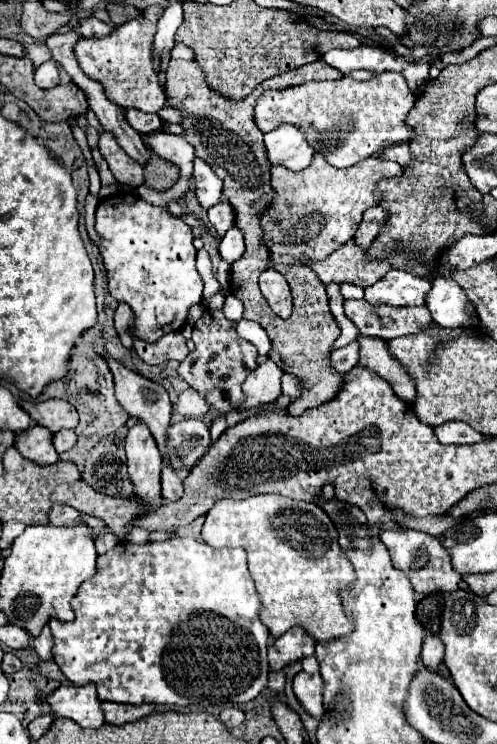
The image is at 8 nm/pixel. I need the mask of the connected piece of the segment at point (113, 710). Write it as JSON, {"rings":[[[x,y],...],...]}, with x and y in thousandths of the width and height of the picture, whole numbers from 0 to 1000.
{"rings":[[[205,944],[205,957],[213,962],[217,973],[229,976],[245,976],[254,970],[274,970],[298,960],[310,957],[306,946],[282,946],[282,949],[266,949],[266,946],[233,946],[233,944]]]}

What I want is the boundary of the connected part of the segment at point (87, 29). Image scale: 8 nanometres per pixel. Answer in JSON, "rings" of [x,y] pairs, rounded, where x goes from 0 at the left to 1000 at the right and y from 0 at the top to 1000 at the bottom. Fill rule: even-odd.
{"rings":[[[177,22],[161,30],[161,48],[169,48],[169,51],[201,51],[221,43],[225,43],[225,35],[189,22]]]}

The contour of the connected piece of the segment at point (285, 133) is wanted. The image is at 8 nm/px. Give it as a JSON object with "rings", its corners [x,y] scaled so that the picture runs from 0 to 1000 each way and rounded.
{"rings":[[[579,167],[531,180],[531,196],[547,223],[571,223],[588,231],[616,226],[632,207],[632,202],[612,188],[612,177]]]}

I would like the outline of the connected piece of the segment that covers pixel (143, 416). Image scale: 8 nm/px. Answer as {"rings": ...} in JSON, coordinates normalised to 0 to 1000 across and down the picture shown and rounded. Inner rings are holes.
{"rings":[[[205,454],[193,457],[185,465],[189,465],[189,470],[193,470],[193,473],[217,487],[217,492],[221,492],[221,500],[225,500],[225,505],[229,505],[229,519],[233,519],[233,538],[241,540],[241,546],[245,546],[262,559],[278,559],[286,567],[294,567],[294,573],[302,575],[302,581],[306,581],[306,586],[310,586],[318,602],[322,602],[326,608],[334,608],[334,597],[338,597],[338,591],[334,591],[334,578],[338,578],[338,573],[342,573],[346,543],[342,543],[338,527],[330,524],[330,519],[302,513],[298,508],[290,508],[290,505],[282,505],[282,503],[258,497],[249,489],[241,489],[241,487],[229,484],[229,481],[221,481],[221,476],[217,476],[213,468],[209,468]]]}

